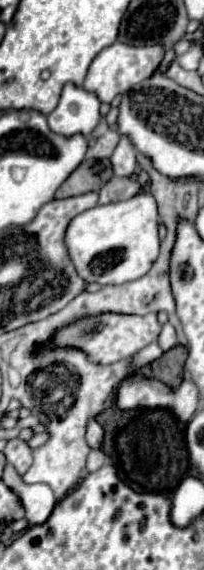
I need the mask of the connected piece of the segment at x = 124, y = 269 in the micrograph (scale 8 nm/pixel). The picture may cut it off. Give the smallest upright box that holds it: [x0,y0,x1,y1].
[64,194,158,284]

